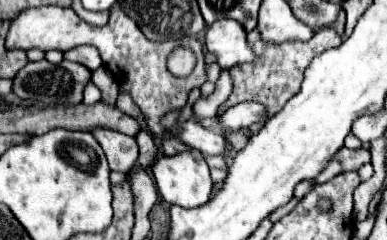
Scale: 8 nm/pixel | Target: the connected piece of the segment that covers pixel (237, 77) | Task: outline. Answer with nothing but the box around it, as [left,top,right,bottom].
[217,28,342,116]

